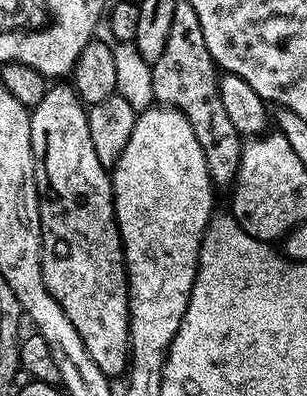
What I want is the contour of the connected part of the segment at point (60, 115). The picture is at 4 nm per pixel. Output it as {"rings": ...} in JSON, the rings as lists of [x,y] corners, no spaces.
{"rings":[[[48,86],[41,105],[30,108],[31,144],[35,158],[35,180],[39,190],[39,216],[43,234],[41,273],[45,277],[45,289],[53,293],[57,305],[65,309],[65,317],[73,329],[85,341],[89,357],[109,377],[122,376],[128,370],[131,357],[131,310],[127,292],[127,262],[123,259],[123,242],[115,220],[115,202],[108,168],[97,161],[93,141],[89,137],[87,107],[75,94],[74,86]]]}

